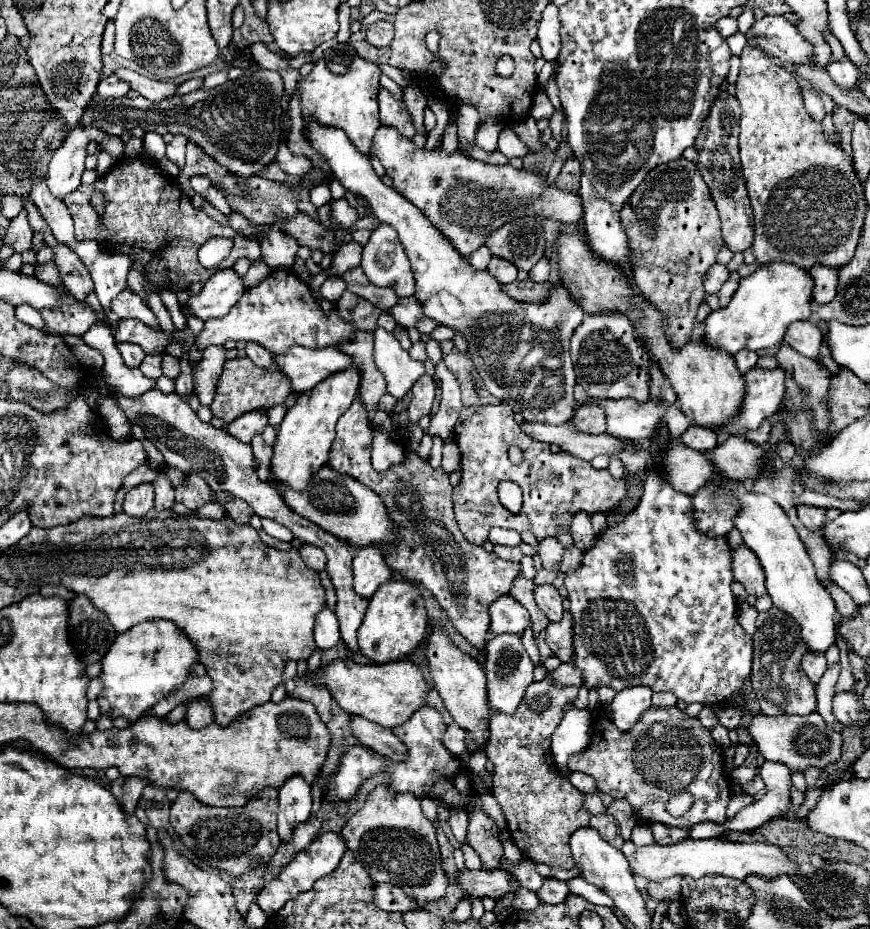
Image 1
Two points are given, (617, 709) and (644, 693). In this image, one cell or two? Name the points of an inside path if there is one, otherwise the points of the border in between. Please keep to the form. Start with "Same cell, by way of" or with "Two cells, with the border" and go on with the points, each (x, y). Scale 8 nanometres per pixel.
Same cell, by way of (629, 696)

